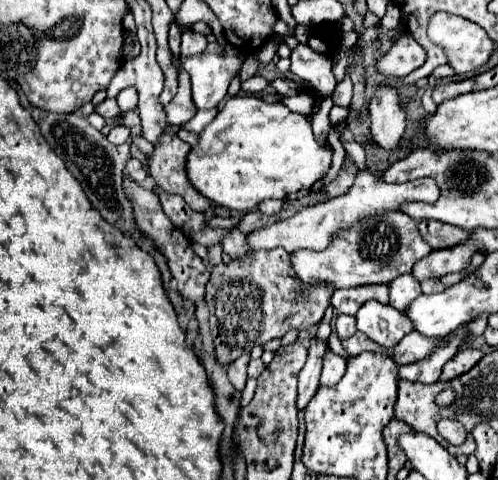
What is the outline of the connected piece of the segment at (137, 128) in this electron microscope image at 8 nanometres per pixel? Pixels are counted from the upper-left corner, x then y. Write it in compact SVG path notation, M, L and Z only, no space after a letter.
M128 111L128 113L124 113L124 117L122 117L122 123L132 131L132 135L140 135L142 133L142 125L140 125L140 117L138 117L138 113L136 111Z

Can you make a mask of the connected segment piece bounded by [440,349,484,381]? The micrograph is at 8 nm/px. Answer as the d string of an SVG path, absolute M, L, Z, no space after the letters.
M460 349L444 367L442 367L442 375L440 379L450 381L454 377L460 377L462 373L470 371L474 367L474 363L478 363L482 359L482 351L478 349Z

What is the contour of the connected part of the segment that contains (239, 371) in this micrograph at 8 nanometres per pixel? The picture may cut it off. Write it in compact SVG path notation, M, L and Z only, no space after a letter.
M242 355L242 357L236 359L234 363L230 363L228 369L226 369L230 383L232 383L238 391L242 391L242 389L246 387L246 379L248 379L246 367L248 367L248 361L250 361L250 357L248 357L248 355Z

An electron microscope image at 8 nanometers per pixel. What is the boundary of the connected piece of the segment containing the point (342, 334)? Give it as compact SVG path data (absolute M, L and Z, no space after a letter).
M338 315L336 331L340 339L348 339L352 333L356 333L356 319L350 315Z

